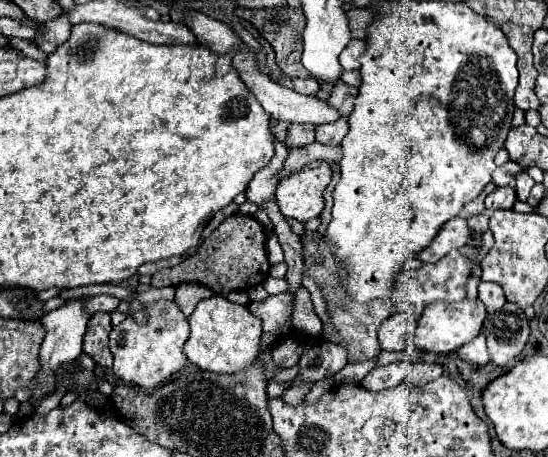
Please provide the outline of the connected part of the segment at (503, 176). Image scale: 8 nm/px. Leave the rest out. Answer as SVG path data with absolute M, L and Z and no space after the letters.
M509 160L507 164L499 166L499 168L493 172L493 184L495 184L495 186L511 184L511 178L513 178L517 172L521 172L521 170L519 170L519 166L517 166L515 162L511 162L511 160Z

